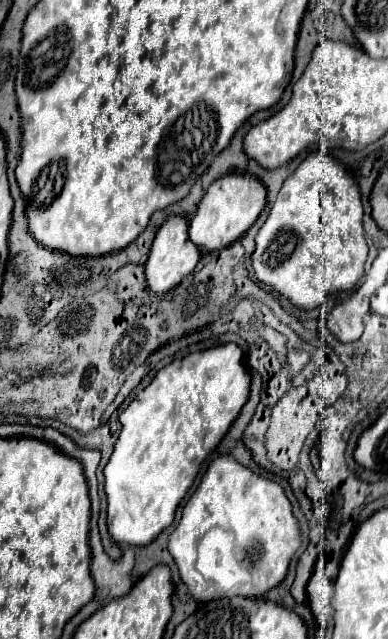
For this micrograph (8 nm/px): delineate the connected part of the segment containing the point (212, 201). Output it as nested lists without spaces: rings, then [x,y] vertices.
[[[229,173],[219,181],[213,181],[205,191],[201,203],[197,205],[195,215],[189,221],[189,239],[199,249],[207,249],[207,251],[219,251],[231,245],[233,241],[243,237],[245,231],[255,223],[255,219],[265,207],[265,197],[267,197],[265,185],[245,175]]]

